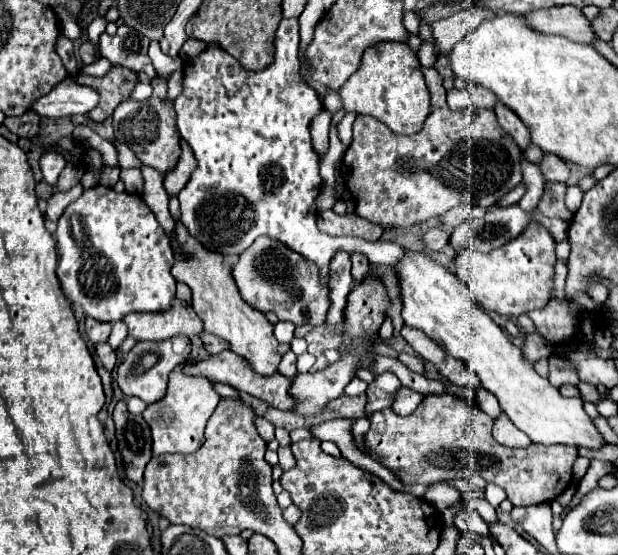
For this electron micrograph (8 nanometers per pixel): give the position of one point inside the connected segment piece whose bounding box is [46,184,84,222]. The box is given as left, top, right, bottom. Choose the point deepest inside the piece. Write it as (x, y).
(56, 204)

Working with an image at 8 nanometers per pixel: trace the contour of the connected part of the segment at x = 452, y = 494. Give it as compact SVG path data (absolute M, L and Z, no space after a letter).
M447 482L431 485L424 495L424 500L430 502L436 510L444 510L460 500L460 490Z

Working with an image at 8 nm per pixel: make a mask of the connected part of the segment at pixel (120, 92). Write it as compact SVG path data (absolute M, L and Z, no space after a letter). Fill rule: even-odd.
M112 64L112 68L100 78L84 76L84 72L80 70L76 76L76 82L84 84L84 86L92 86L100 92L100 104L86 116L94 122L104 122L108 116L112 116L112 112L116 110L116 106L120 102L130 98L132 90L138 82L138 76L130 68L124 68L120 64Z

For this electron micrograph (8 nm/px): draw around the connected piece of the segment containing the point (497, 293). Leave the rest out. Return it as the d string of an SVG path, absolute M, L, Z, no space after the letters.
M530 224L518 238L492 252L479 254L471 246L459 252L454 258L456 276L468 286L482 310L498 312L502 316L520 316L546 306L550 300L556 264L554 246L556 242L548 230L538 230L536 224Z

